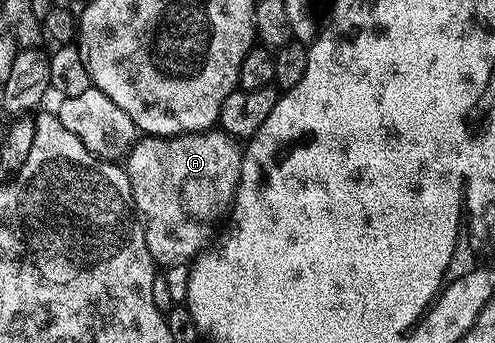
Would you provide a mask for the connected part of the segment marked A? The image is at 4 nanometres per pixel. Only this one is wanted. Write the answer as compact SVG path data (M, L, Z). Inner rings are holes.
M221 131L184 133L180 137L143 136L134 142L124 161L134 196L134 208L146 227L146 242L155 266L182 265L193 262L214 237L218 224L233 210L238 184L242 181L243 150Z

